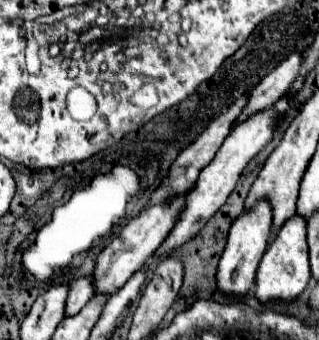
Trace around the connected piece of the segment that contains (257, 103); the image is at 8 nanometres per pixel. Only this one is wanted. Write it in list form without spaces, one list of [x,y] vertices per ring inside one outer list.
[[[302,52],[290,54],[276,70],[272,70],[258,86],[254,86],[252,98],[248,98],[248,106],[244,108],[244,114],[236,118],[236,122],[244,122],[244,118],[250,118],[256,110],[264,110],[264,106],[272,106],[276,98],[284,96],[284,92],[298,74],[300,62],[302,62]]]

